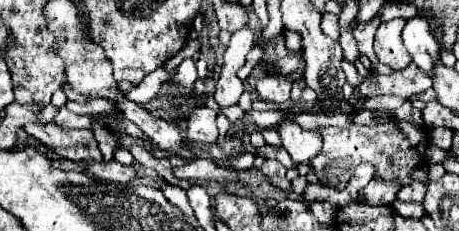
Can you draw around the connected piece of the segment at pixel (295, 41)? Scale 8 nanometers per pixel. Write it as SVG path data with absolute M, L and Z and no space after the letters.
M285 32L285 48L295 54L301 54L301 36L297 32Z

